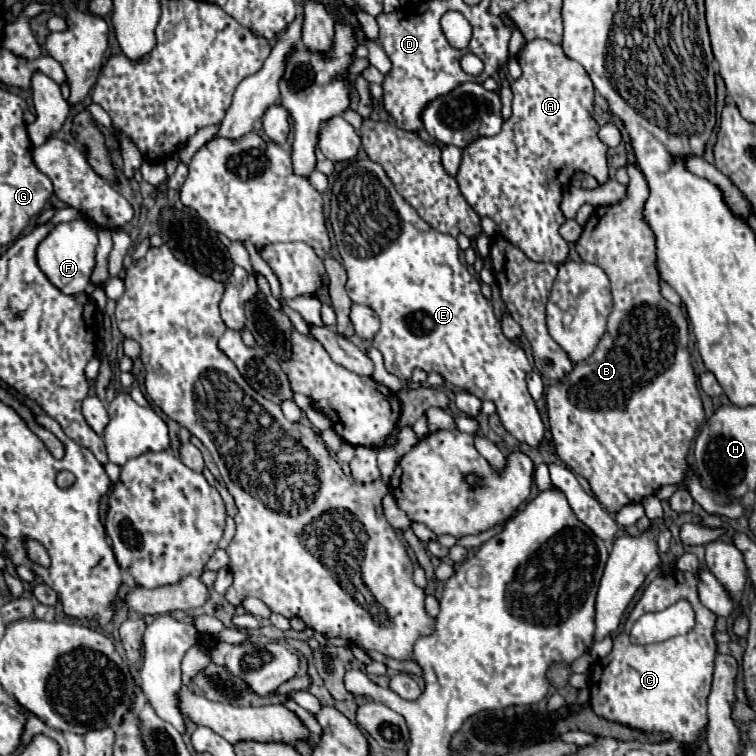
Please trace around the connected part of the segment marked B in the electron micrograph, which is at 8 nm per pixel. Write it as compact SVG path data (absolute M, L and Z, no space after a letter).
M628 164L628 174L630 174L630 184L628 184L628 198L618 202L618 204L612 204L612 206L602 206L602 208L596 208L590 216L590 220L586 222L584 226L584 232L580 236L580 240L576 242L576 252L580 254L580 258L588 264L596 264L600 266L606 276L610 278L610 284L612 284L612 300L614 300L614 308L608 316L608 330L606 334L602 336L598 348L594 350L594 354L580 362L580 364L574 364L572 372L568 376L564 376L560 382L552 384L546 392L546 404L548 404L548 422L550 422L550 432L552 432L552 444L554 444L554 450L556 450L556 456L570 468L574 470L576 474L582 474L596 500L608 510L608 512L618 512L620 508L628 506L628 504L638 504L642 502L642 498L646 496L652 496L658 492L660 486L664 484L678 484L682 482L684 478L684 472L686 472L686 458L688 458L688 448L690 448L690 442L692 438L696 436L698 432L698 426L704 422L704 408L702 408L702 400L700 400L700 392L698 392L698 380L696 380L696 374L692 370L692 364L690 364L690 352L688 352L688 320L682 312L680 306L674 306L670 304L668 300L662 298L660 294L660 286L658 286L658 270L656 270L656 240L654 240L654 232L652 228L646 224L646 220L642 220L642 208L646 204L646 196L648 196L648 184L642 176L642 172L634 166L634 164Z

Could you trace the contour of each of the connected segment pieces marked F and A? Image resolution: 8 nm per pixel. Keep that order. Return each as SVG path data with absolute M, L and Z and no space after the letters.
M70 220L70 222L60 222L56 224L48 236L38 244L36 248L36 262L40 270L46 274L46 278L62 292L68 296L78 296L86 294L86 288L90 284L90 274L96 264L96 246L98 246L98 236L96 228L90 226L84 220Z
M540 38L530 40L520 50L518 64L522 68L522 76L512 84L512 118L504 122L500 134L480 138L464 148L456 182L474 212L478 216L492 218L498 224L500 234L516 248L520 248L530 260L562 264L568 258L568 244L558 232L558 228L566 220L560 212L562 188L578 170L594 176L599 185L604 184L604 180L608 180L608 146L602 144L598 138L598 124L594 120L592 80L578 62L570 60L562 52L560 44L552 44Z

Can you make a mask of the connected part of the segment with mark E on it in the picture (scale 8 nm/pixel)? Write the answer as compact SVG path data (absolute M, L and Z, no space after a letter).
M370 158L352 160L336 176L330 198L330 224L348 274L346 290L350 300L372 308L382 322L372 346L382 352L386 370L404 384L410 380L414 368L422 368L424 372L434 370L452 386L466 390L480 400L494 402L502 426L516 440L538 446L544 436L544 424L526 388L526 376L532 372L532 366L524 350L502 334L502 324L494 316L492 302L482 296L478 280L460 262L456 238L426 224L396 192L384 168Z

